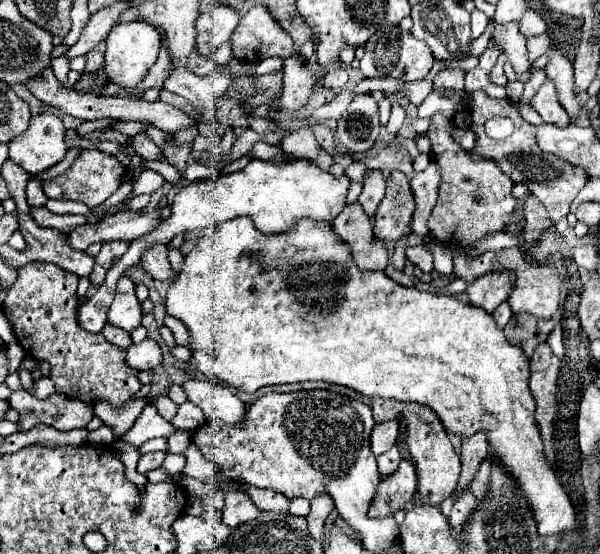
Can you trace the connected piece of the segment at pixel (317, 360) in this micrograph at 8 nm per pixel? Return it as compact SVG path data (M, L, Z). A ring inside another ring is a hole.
M238 216L236 220L224 222L216 228L212 236L202 236L196 240L192 252L184 258L182 270L178 278L172 282L166 294L166 312L170 316L176 316L182 320L192 336L190 350L194 354L196 368L208 376L216 376L224 380L226 384L238 388L240 392L252 394L258 392L264 386L274 386L274 384L292 384L292 382L306 382L306 380L320 380L320 382L330 382L330 384L342 384L348 386L362 396L380 396L380 398L394 398L394 400L404 400L404 402L420 402L428 408L432 408L438 418L442 420L444 428L454 432L456 436L472 436L474 432L484 430L488 434L488 444L492 448L494 456L500 456L504 468L516 478L520 484L524 496L528 498L528 504L534 512L536 524L538 524L538 534L548 536L548 534L558 534L576 528L576 512L572 508L572 502L558 482L556 474L548 466L544 452L542 452L542 438L534 420L534 398L528 388L528 360L522 352L520 346L510 346L504 332L496 328L496 322L490 314L486 314L482 308L474 308L458 298L444 296L444 294L430 294L430 292L420 292L416 288L404 288L390 280L382 270L360 270L350 252L350 244L340 240L328 222L316 222L316 220L298 220L288 232L282 234L264 234L260 232L248 216Z

